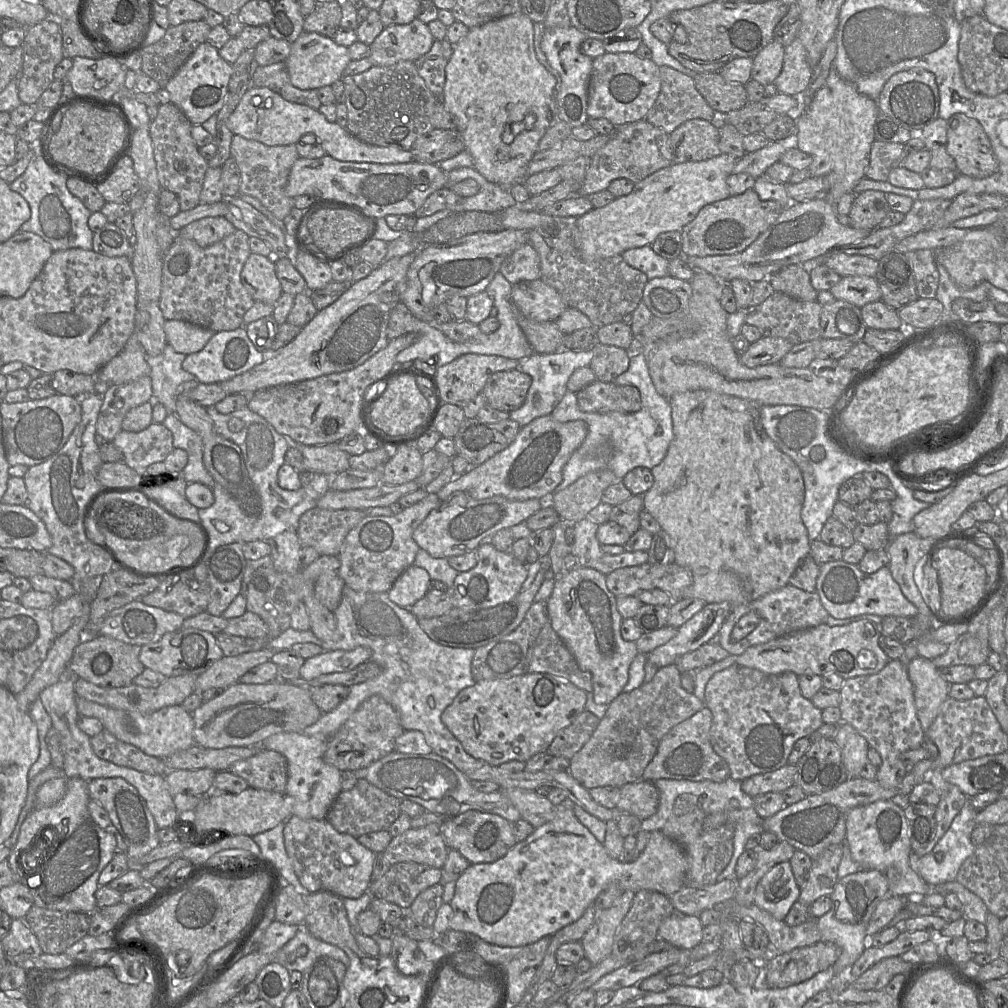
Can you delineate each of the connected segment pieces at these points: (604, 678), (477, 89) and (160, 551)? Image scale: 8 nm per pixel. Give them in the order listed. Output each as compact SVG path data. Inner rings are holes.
M577 566L571 571L563 572L556 578L553 592L546 602L546 608L549 621L551 622L555 632L560 636L560 638L564 641L566 646L572 652L581 670L587 671L591 674L593 683L592 694L594 702L596 704L610 704L623 691L625 685L627 684L629 679L630 665L633 662L636 655L639 653L639 651L634 641L627 641L621 635L621 623L623 621L623 617L617 609L616 596L608 589L606 585L606 575L593 568L582 566Z
M517 13L509 15L497 20L490 21L480 27L471 28L466 36L458 43L453 45L453 52L445 68L445 85L442 93L441 103L443 107L454 117L456 130L461 134L465 150L467 150L474 161L474 169L478 171L486 180L491 183L498 184L500 186L512 186L515 183L523 183L526 179L527 168L530 160L534 154L538 151L538 144L546 131L549 129L549 122L547 119L547 105L549 99L553 94L553 90L556 84L555 77L549 73L546 68L539 62L534 48L534 22L523 13ZM522 122L527 126L527 130L516 135L514 140L510 144L502 142L500 136L506 125L512 123Z
M107 493L94 497L88 506L97 526L104 536L105 545L117 553L125 564L142 571L166 572L175 567L191 567L202 560L208 545L208 536L201 523L194 523L186 519L177 518L143 493Z

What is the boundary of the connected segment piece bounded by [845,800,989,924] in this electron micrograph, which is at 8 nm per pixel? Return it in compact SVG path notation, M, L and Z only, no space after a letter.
M879 800L853 808L846 819L846 843L852 859L863 870L877 870L888 881L889 893L893 896L929 895L955 893L961 902L962 918L985 924L989 913L984 902L959 882L951 881L931 885L924 881L911 866L911 844L908 835L908 822L904 810L890 800Z

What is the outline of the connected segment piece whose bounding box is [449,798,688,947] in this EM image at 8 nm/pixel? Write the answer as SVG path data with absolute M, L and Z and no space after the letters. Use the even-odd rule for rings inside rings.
M566 798L566 800L558 806L558 814L552 821L536 828L525 840L517 842L505 856L492 863L471 864L455 881L455 894L449 903L453 911L453 917L449 923L450 929L474 934L488 943L501 947L524 946L535 943L543 937L551 937L565 926L577 921L584 914L587 908L594 903L597 896L610 884L616 884L623 891L629 890L638 892L640 890L650 890L662 893L668 897L681 890L684 885L686 885L686 876L688 871L686 853L677 842L664 835L661 830L656 830L650 833L650 838L645 849L640 853L635 861L629 863L621 862L620 860L614 859L608 855L604 845L601 844L589 829L577 819L573 810L574 806L575 803Z

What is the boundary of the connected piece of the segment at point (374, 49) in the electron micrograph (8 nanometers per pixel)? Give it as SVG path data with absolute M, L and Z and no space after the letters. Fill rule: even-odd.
M416 18L408 24L384 27L369 46L368 58L374 66L415 62L429 52L434 41L428 26Z

